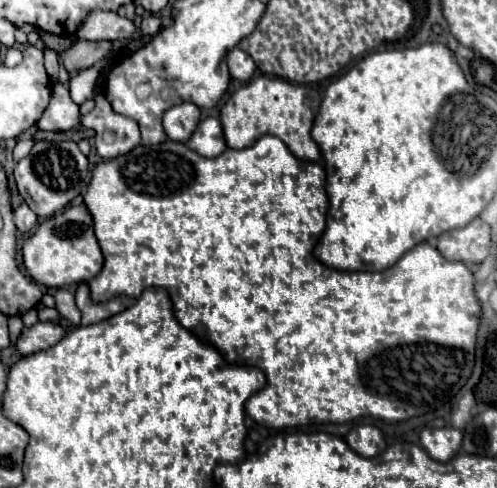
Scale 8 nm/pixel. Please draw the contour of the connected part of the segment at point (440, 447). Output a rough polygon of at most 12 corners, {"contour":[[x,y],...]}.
{"contour":[[453,427],[423,429],[421,445],[439,463],[461,451],[463,433]]}

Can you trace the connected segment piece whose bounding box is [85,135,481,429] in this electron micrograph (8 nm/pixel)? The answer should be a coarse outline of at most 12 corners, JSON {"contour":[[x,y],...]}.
{"contour":[[139,145],[93,301],[165,287],[265,427],[401,423],[473,373],[473,271],[313,255],[325,165]]}

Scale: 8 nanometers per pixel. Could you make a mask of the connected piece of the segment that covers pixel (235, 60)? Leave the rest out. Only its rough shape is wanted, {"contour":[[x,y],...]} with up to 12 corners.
{"contour":[[239,47],[229,51],[231,77],[249,81],[255,61]]}

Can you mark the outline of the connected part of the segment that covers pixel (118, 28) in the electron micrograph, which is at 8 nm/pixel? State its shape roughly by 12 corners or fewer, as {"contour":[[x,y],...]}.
{"contour":[[93,11],[77,35],[89,41],[127,41],[133,21]]}

